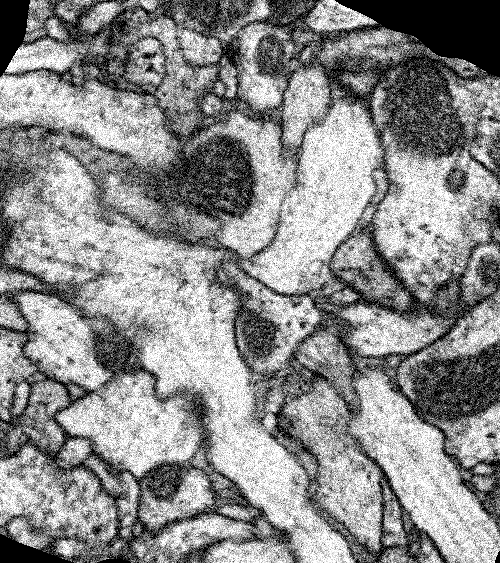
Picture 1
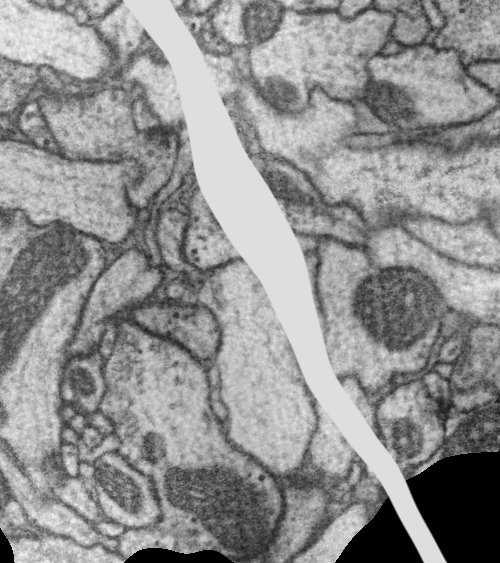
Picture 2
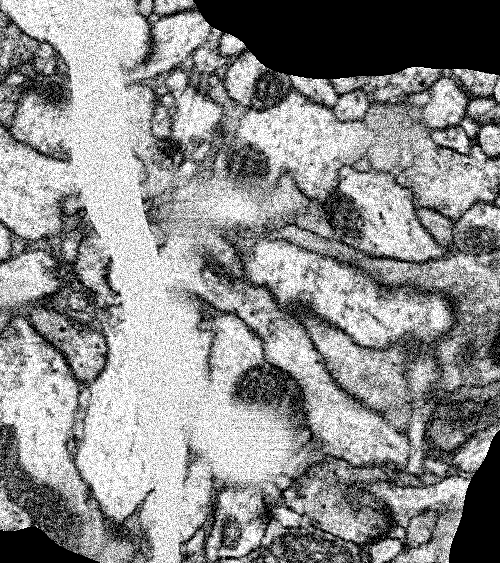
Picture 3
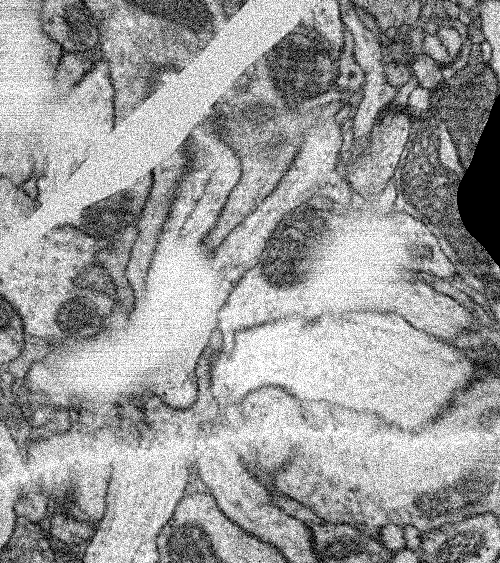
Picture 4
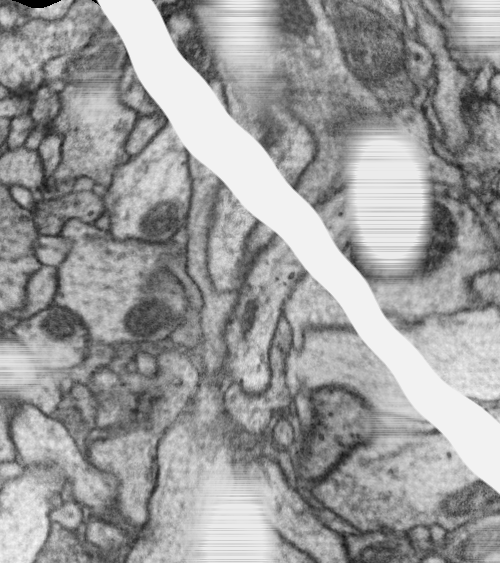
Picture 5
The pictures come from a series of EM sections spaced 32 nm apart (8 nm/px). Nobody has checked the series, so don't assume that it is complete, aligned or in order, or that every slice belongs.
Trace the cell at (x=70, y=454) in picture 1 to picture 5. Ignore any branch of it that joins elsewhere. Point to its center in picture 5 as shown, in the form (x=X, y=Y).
(x=52, y=249)

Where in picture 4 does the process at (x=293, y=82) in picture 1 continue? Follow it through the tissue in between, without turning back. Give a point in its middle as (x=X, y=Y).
(x=424, y=308)

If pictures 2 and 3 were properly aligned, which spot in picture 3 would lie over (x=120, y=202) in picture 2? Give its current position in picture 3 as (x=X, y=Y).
(x=45, y=201)

